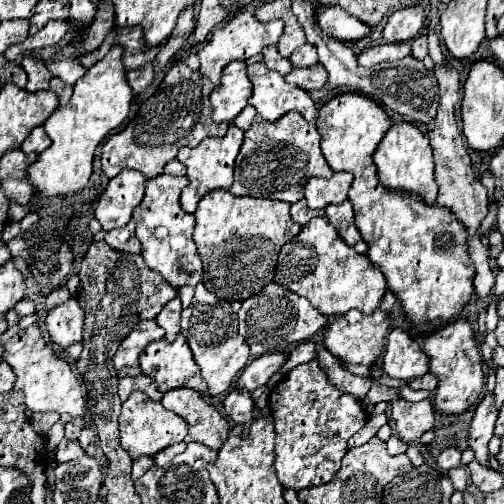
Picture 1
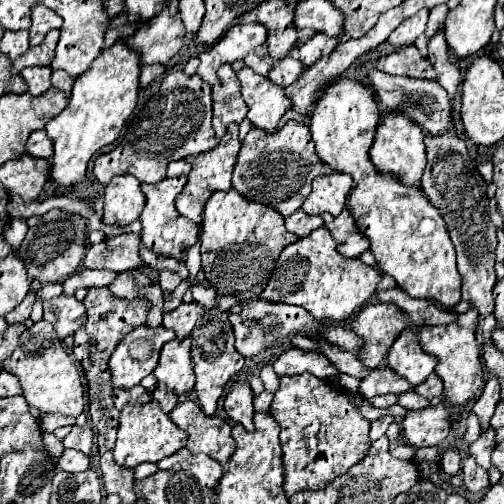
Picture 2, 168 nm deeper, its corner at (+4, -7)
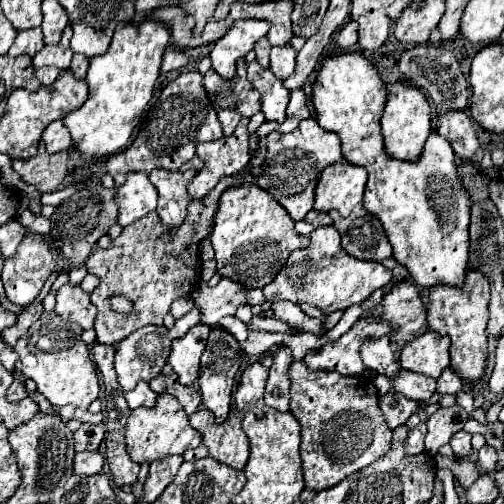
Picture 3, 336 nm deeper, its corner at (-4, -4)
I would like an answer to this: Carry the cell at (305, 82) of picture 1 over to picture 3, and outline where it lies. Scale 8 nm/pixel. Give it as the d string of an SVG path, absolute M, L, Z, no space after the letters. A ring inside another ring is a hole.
M292 45L272 47L270 51L270 69L278 79L286 79L294 73L296 67L296 49Z

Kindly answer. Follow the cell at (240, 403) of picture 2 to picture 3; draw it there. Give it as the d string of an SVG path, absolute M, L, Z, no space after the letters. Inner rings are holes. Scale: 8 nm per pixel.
M262 363L248 365L240 377L240 385L236 389L236 407L240 411L252 411L254 415L262 417L262 407L264 407L264 387L268 379L268 369Z

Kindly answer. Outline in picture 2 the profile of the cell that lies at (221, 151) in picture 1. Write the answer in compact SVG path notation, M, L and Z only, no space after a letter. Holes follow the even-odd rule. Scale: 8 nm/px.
M230 124L226 134L222 136L220 144L200 156L194 156L190 160L192 164L192 170L188 174L188 182L184 186L184 190L178 194L176 198L176 210L186 216L188 220L192 222L202 222L202 210L204 210L204 204L206 200L212 196L212 192L216 190L232 190L232 168L236 164L236 156L238 156L238 150L240 150L240 140L238 140L238 124Z

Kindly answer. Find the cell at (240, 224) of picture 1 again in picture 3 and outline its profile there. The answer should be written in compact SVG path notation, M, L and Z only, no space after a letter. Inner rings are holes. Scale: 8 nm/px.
M258 185L230 187L222 193L210 235L216 251L218 273L240 281L244 287L264 287L284 267L292 251L308 247L310 239L298 235L288 211Z

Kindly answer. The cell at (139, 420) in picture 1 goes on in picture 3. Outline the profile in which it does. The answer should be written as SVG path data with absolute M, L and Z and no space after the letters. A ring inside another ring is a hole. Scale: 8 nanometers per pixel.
M168 393L158 395L154 407L138 407L130 413L126 425L126 449L136 463L152 463L168 455L182 455L188 449L196 449L202 443L202 437L188 423L188 415L182 405Z

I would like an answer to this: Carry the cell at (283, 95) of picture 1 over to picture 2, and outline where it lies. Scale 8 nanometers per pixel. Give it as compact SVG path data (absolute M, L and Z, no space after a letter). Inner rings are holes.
M248 66L238 72L238 78L242 82L242 98L248 104L248 120L258 128L274 132L284 112L292 108L292 102L284 96L284 88Z

